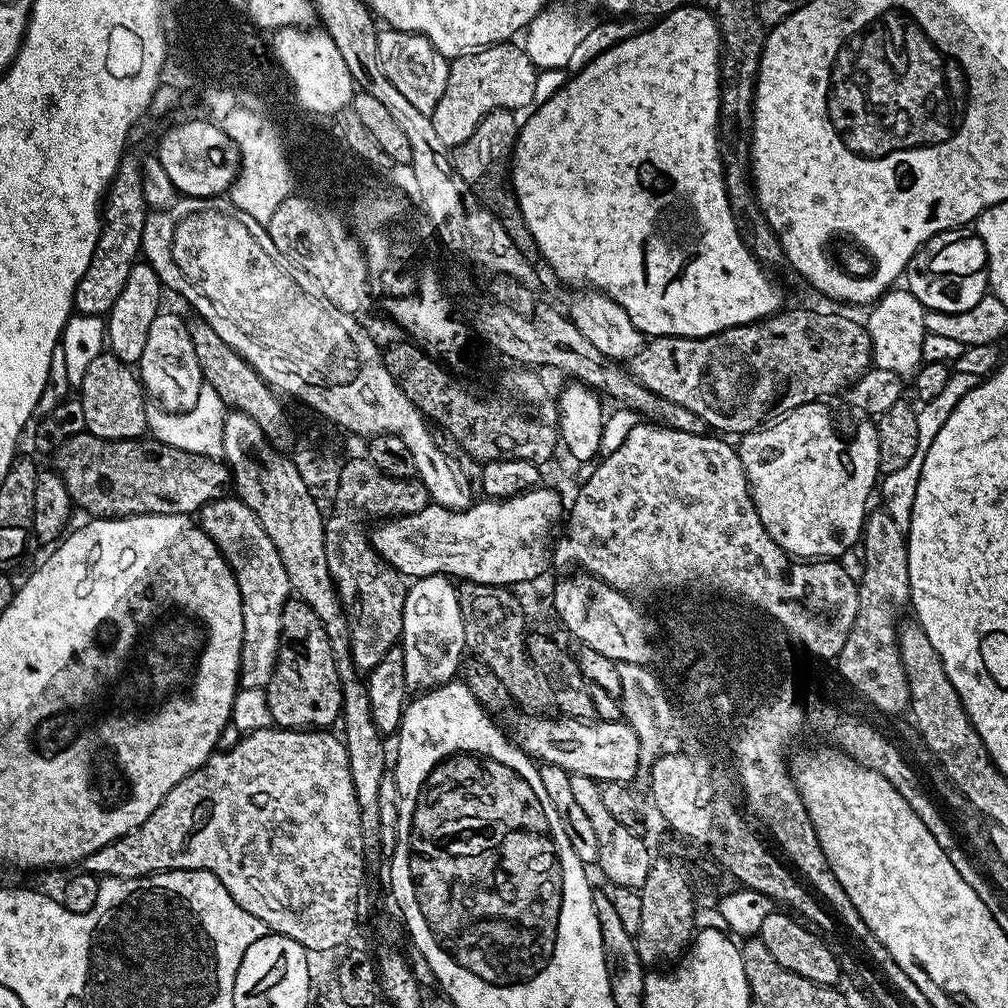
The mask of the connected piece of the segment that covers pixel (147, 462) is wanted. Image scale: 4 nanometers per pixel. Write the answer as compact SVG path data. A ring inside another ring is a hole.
M88 431L74 433L66 436L60 444L55 447L55 451L50 456L51 467L66 482L66 490L70 490L70 498L77 509L80 508L92 518L123 518L126 516L192 516L199 513L201 508L205 508L212 500L222 500L229 495L233 487L232 471L224 463L223 459L214 456L203 456L202 454L190 454L186 450L178 450L169 444L161 444L155 438L141 438L138 440L103 440L97 436L91 436Z

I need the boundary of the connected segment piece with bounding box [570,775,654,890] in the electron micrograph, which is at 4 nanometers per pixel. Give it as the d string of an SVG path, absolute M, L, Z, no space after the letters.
M573 776L570 778L574 798L578 806L582 806L582 811L586 813L586 818L590 818L594 834L598 837L598 858L596 864L604 871L604 880L609 884L626 886L627 888L641 889L650 874L654 863L654 856L648 853L649 845L643 840L634 838L622 822L617 822L615 818L606 811L606 805L602 803L600 784L595 780L585 776Z

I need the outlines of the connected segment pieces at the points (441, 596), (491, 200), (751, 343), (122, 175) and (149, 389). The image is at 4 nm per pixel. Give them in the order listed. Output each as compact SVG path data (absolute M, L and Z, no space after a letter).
M422 577L408 584L400 635L404 649L404 673L409 689L439 688L455 677L452 675L459 670L460 659L466 656L464 611L460 608L457 585L449 577Z
M506 108L486 114L486 118L474 126L474 134L470 134L466 142L451 149L450 159L466 186L470 186L472 193L482 201L485 208L495 214L498 222L502 222L506 234L510 234L510 242L518 246L518 254L522 254L522 258L529 262L536 262L540 260L540 251L534 242L534 234L530 234L526 226L526 218L522 218L520 203L512 188L512 158L516 155L516 139L520 136L521 126L516 116L515 111Z
M796 308L793 312L781 310L775 316L770 316L766 320L755 320L753 324L739 324L709 336L657 336L649 339L644 348L631 358L630 373L638 383L653 391L657 396L669 399L670 402L678 403L678 405L684 406L686 410L693 411L694 414L701 417L703 423L709 429L720 434L728 434L724 432L743 434L745 432L754 432L758 428L779 420L781 416L786 415L787 412L793 412L798 406L817 403L821 398L828 398L824 396L832 396L835 392L843 393L849 384L853 384L863 372L868 371L872 363L871 336L860 320L858 322L851 320L848 316L835 316L832 312L811 312L808 308Z
M121 171L108 185L94 258L90 258L90 266L76 287L74 308L77 313L103 317L112 309L114 302L118 302L118 294L122 294L122 286L126 286L126 278L130 278L130 270L141 255L142 230L146 226L149 211L144 201L141 173Z
M157 312L150 325L150 338L146 338L146 350L142 350L138 365L138 375L145 393L168 412L190 411L194 402L198 402L200 387L205 384L187 324L187 319L176 312Z

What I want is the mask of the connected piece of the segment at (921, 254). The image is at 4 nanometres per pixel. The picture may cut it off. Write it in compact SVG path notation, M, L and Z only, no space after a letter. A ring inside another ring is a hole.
M967 227L950 228L931 236L924 245L915 252L906 266L906 287L918 298L924 309L930 312L949 312L958 314L962 310L970 310L978 306L978 302L989 291L988 287L988 255L982 238Z

